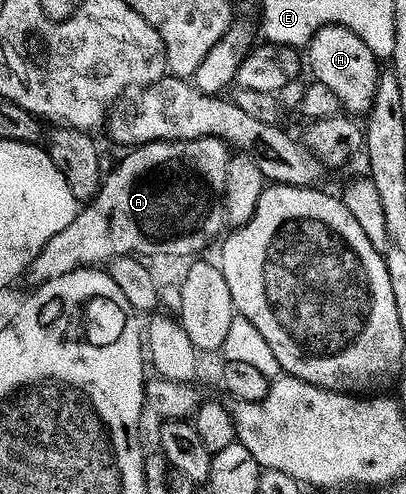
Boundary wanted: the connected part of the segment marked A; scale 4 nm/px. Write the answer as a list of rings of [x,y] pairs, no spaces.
[[[202,137],[201,139],[185,139],[184,141],[150,141],[144,145],[136,145],[123,157],[123,162],[112,171],[111,174],[102,178],[99,194],[95,197],[94,201],[90,202],[86,207],[80,208],[76,212],[73,223],[69,223],[69,227],[65,227],[65,231],[61,231],[49,239],[49,243],[45,245],[37,255],[37,259],[33,259],[33,263],[27,268],[25,277],[26,280],[32,281],[32,286],[38,287],[44,285],[46,281],[57,279],[66,273],[72,273],[78,269],[90,269],[92,267],[102,266],[104,263],[110,263],[116,257],[130,257],[138,255],[143,259],[150,259],[155,255],[174,254],[174,255],[187,255],[194,258],[215,236],[218,238],[225,229],[225,214],[223,211],[223,196],[225,195],[225,177],[227,171],[227,164],[232,154],[229,152],[229,146],[224,141],[219,140],[217,137]]]

